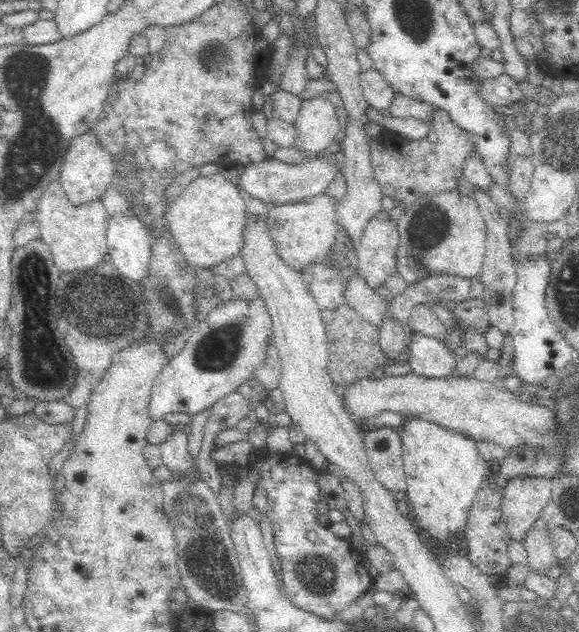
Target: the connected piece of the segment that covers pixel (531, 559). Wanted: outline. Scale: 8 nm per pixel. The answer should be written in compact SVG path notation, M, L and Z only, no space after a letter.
M542 515L532 524L523 537L525 548L527 549L527 564L540 571L548 571L550 565L559 563L551 548L549 526Z

